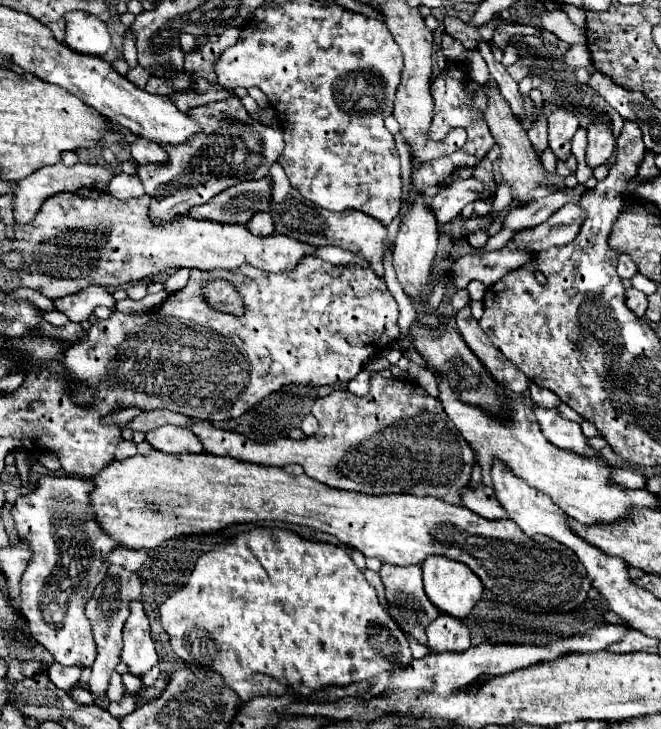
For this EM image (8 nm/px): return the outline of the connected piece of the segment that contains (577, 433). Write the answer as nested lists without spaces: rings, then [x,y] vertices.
[[[533,406],[535,416],[541,424],[543,436],[557,448],[567,450],[567,452],[575,452],[579,456],[599,456],[599,452],[595,448],[589,446],[587,438],[581,432],[581,426],[577,422],[569,422],[563,420],[557,410],[541,410],[537,406]]]

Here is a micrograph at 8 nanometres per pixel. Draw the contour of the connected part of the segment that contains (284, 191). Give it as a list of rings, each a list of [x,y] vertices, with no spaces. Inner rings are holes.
[[[275,162],[269,170],[269,176],[273,180],[273,196],[271,196],[271,218],[277,234],[291,236],[295,240],[303,240],[313,246],[339,246],[351,252],[357,252],[359,256],[367,258],[371,262],[371,268],[379,277],[383,277],[383,254],[387,252],[387,228],[379,224],[375,218],[359,212],[359,210],[343,210],[343,212],[327,212],[319,208],[317,204],[311,204],[309,200],[303,200],[303,196],[289,186],[289,180]]]

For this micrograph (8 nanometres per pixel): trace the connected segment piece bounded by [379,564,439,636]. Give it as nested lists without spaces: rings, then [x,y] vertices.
[[[383,564],[379,576],[385,586],[389,614],[401,630],[415,636],[415,630],[411,630],[411,626],[425,628],[439,616],[439,610],[423,592],[419,566],[395,568],[391,564]]]

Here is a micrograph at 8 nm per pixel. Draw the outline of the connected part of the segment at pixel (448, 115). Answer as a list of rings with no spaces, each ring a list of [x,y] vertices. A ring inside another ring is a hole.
[[[447,62],[445,72],[431,84],[431,92],[433,92],[433,98],[435,98],[435,116],[433,116],[433,122],[431,122],[431,128],[429,128],[429,136],[433,140],[443,140],[451,126],[465,128],[469,132],[465,146],[475,146],[475,150],[473,150],[473,166],[475,166],[477,164],[477,160],[475,160],[477,146],[479,146],[479,160],[483,160],[483,156],[493,148],[495,140],[493,140],[489,128],[487,128],[485,120],[483,120],[483,108],[485,108],[487,96],[485,96],[483,88],[479,88],[477,96],[469,98],[465,94],[465,82],[467,82],[465,78],[467,78],[467,74],[457,62]]]

